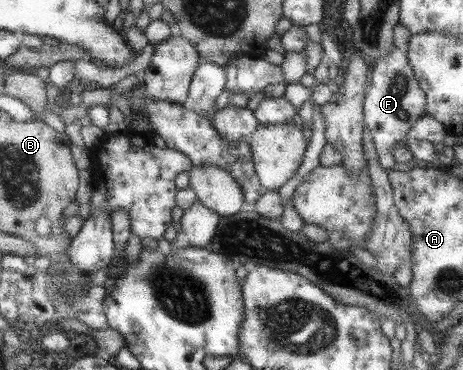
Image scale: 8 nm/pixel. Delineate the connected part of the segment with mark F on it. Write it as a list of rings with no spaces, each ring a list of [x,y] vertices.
[[[394,45],[390,54],[374,65],[369,87],[365,98],[365,127],[370,130],[382,168],[388,172],[395,163],[391,155],[394,144],[407,136],[420,116],[426,116],[425,93],[417,85],[407,56]]]

